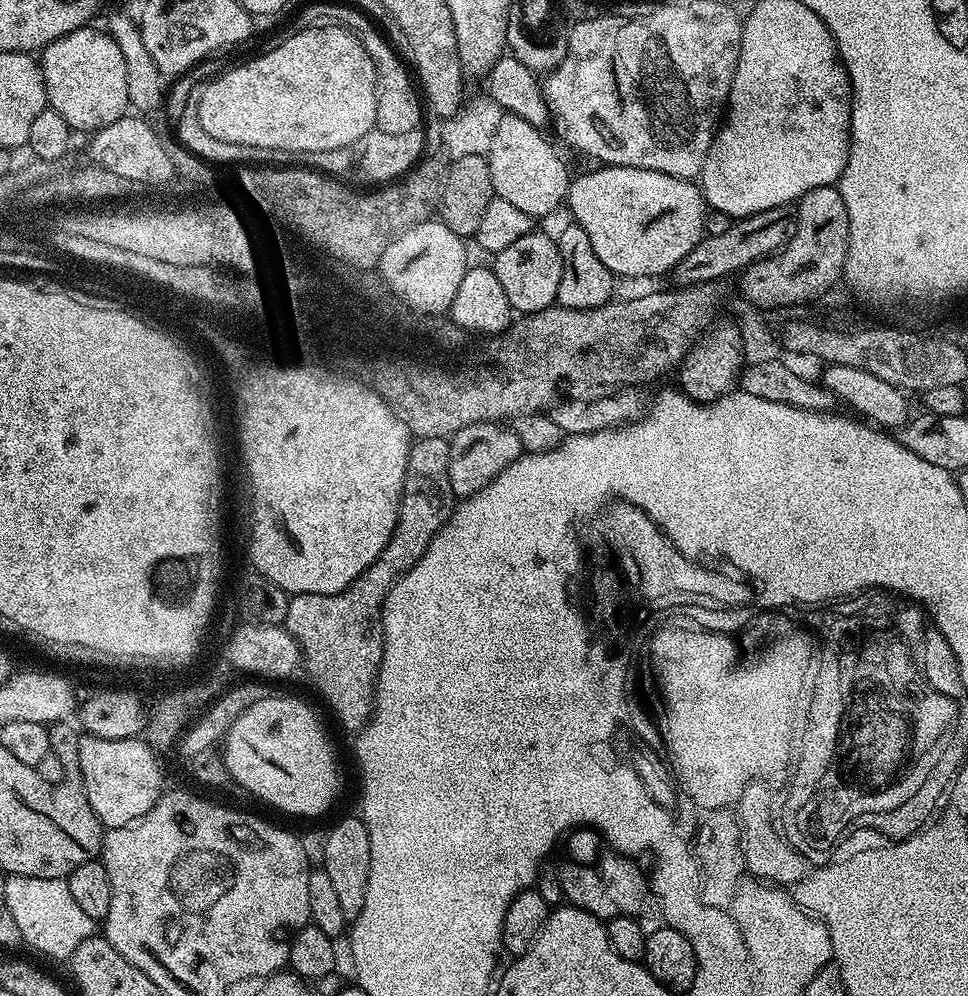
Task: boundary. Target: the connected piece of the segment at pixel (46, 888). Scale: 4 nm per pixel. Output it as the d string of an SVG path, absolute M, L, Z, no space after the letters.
M8 876L4 884L3 907L18 922L22 941L37 948L44 956L67 961L97 931L98 924L83 912L78 901L70 894L67 879L34 878L33 876Z

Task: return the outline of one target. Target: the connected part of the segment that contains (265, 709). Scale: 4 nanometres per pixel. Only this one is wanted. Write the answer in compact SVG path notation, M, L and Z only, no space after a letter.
M271 694L254 702L230 726L222 740L222 757L229 777L246 791L292 816L320 816L336 800L340 788L340 772L336 769L336 752L328 741L328 732L316 712L296 696Z

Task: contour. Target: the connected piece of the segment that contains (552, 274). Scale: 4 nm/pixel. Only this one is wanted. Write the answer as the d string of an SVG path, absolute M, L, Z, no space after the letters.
M533 230L527 232L518 242L506 246L506 250L495 253L490 267L502 282L506 294L510 298L513 309L517 313L527 314L542 311L556 304L558 282L562 282L562 258L560 245L544 232Z

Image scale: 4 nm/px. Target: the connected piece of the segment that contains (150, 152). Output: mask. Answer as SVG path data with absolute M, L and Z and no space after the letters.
M126 114L122 118L118 118L118 122L110 122L110 126L98 128L91 133L88 144L87 158L93 165L100 165L106 170L122 175L124 178L132 180L133 185L139 184L164 184L168 179L173 179L174 173L172 163L168 157L168 149L165 141L160 141L160 136L147 124L145 117L140 114Z

